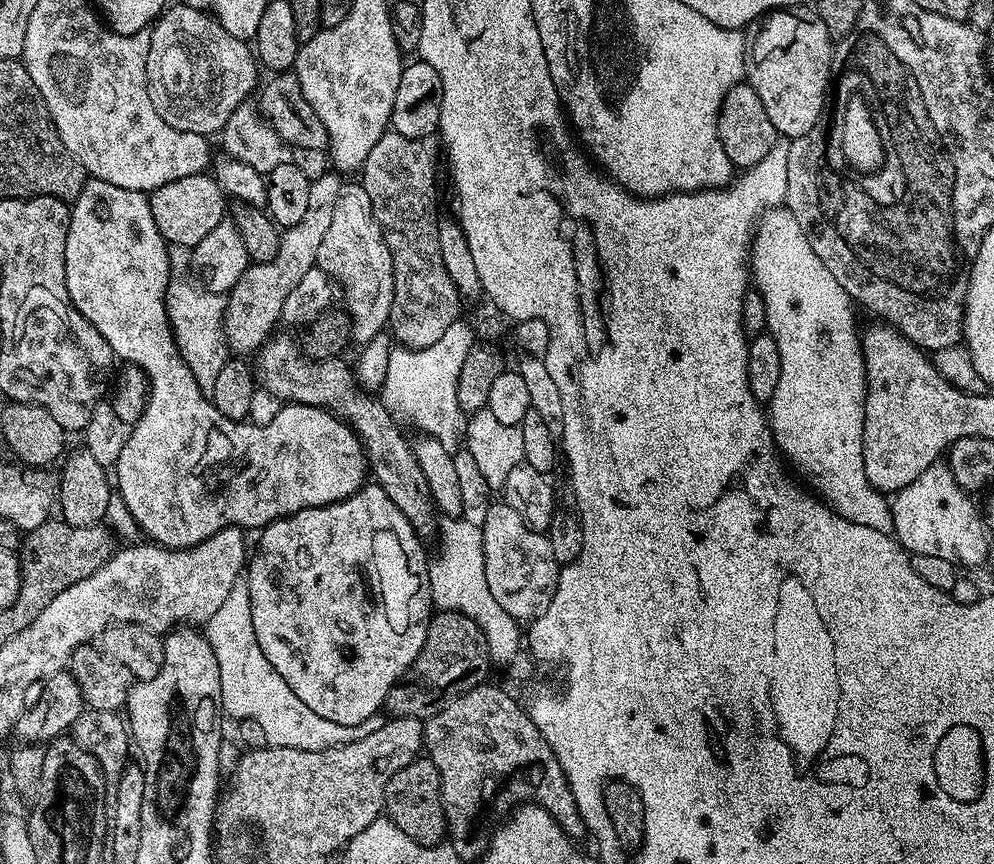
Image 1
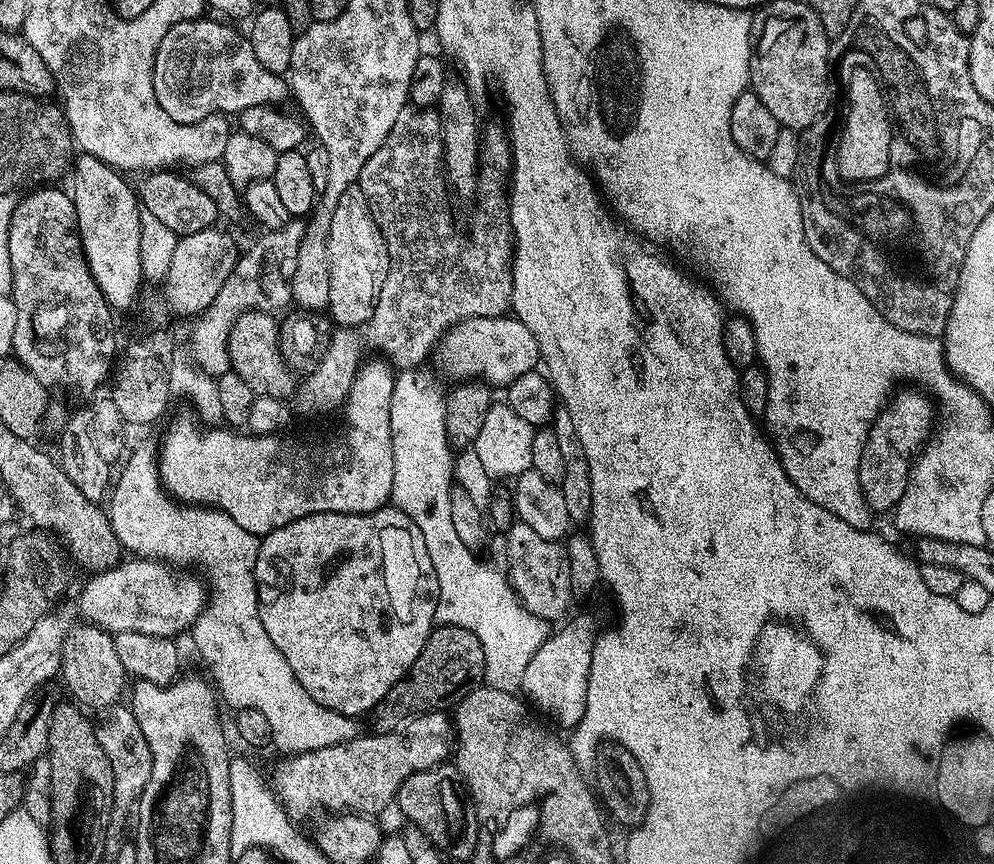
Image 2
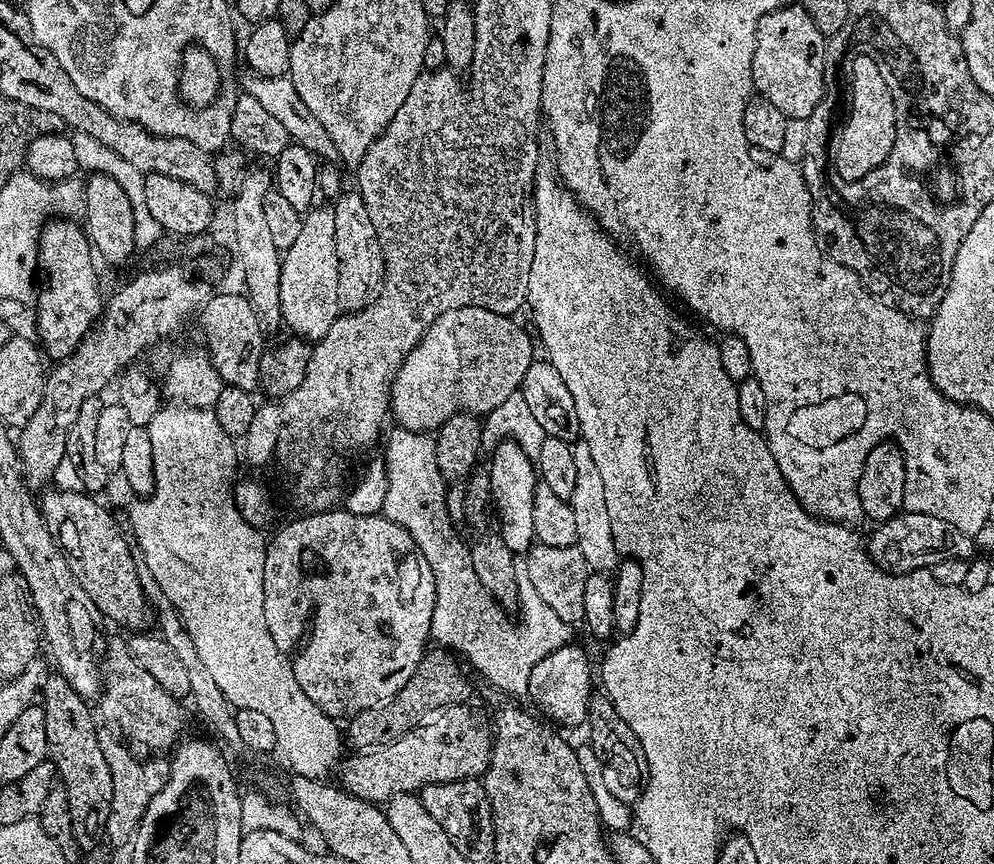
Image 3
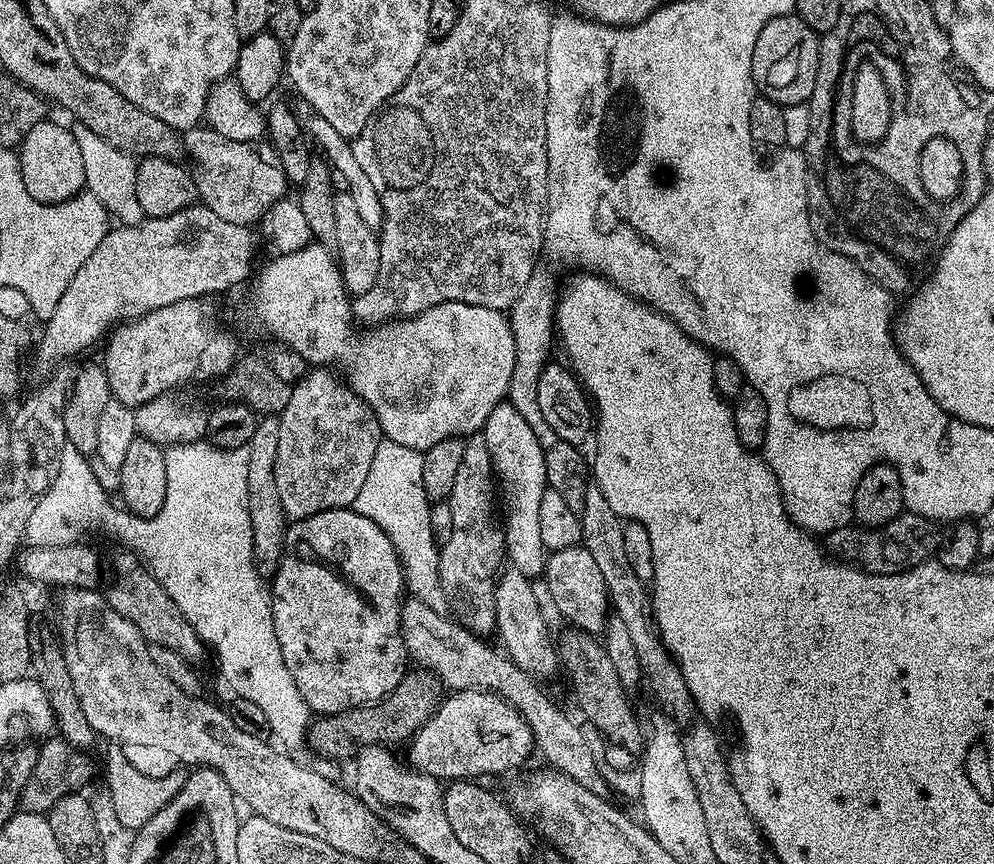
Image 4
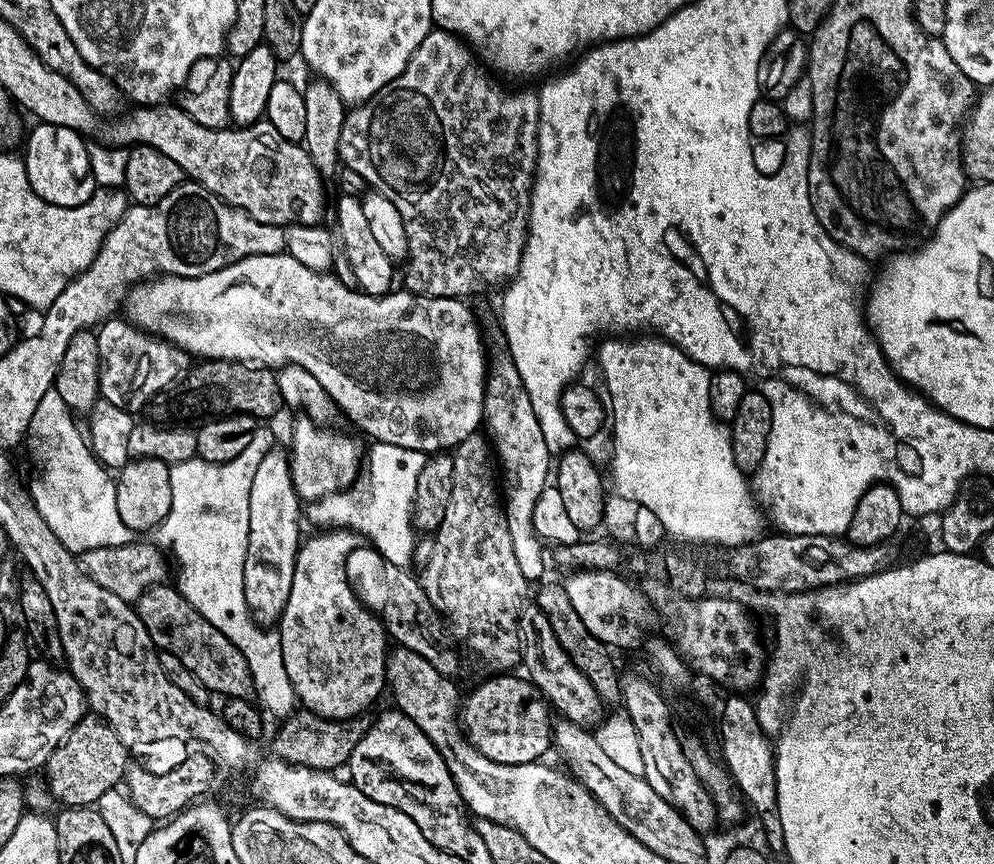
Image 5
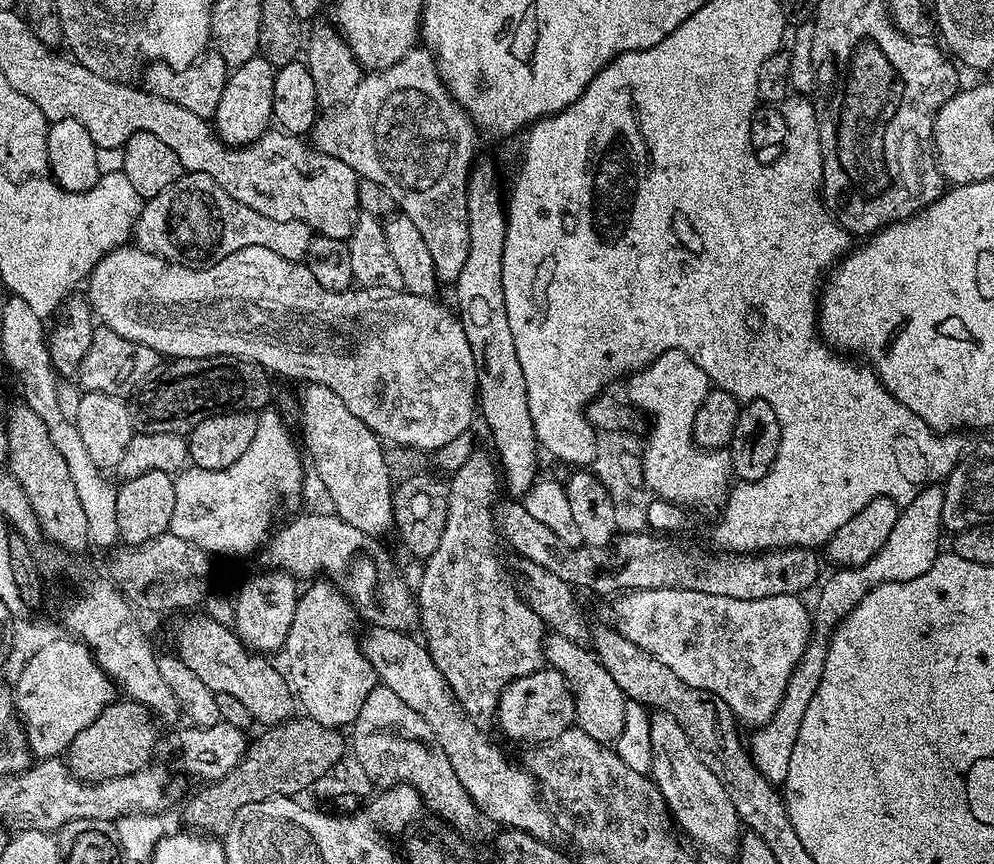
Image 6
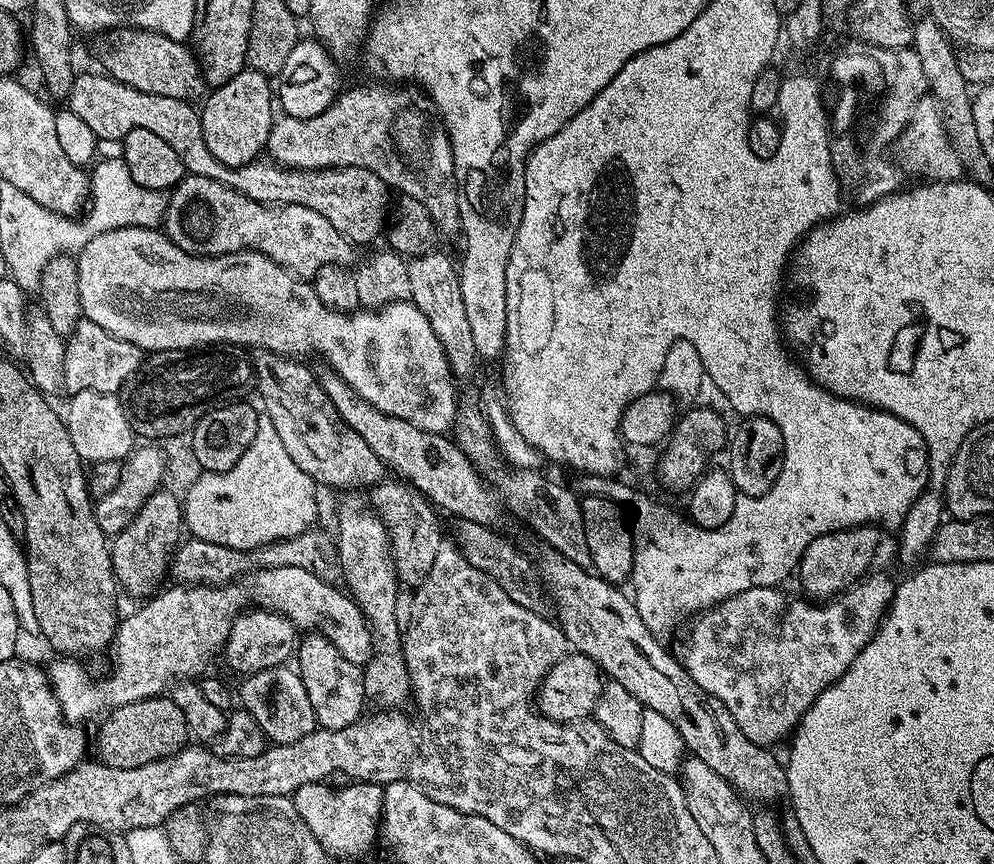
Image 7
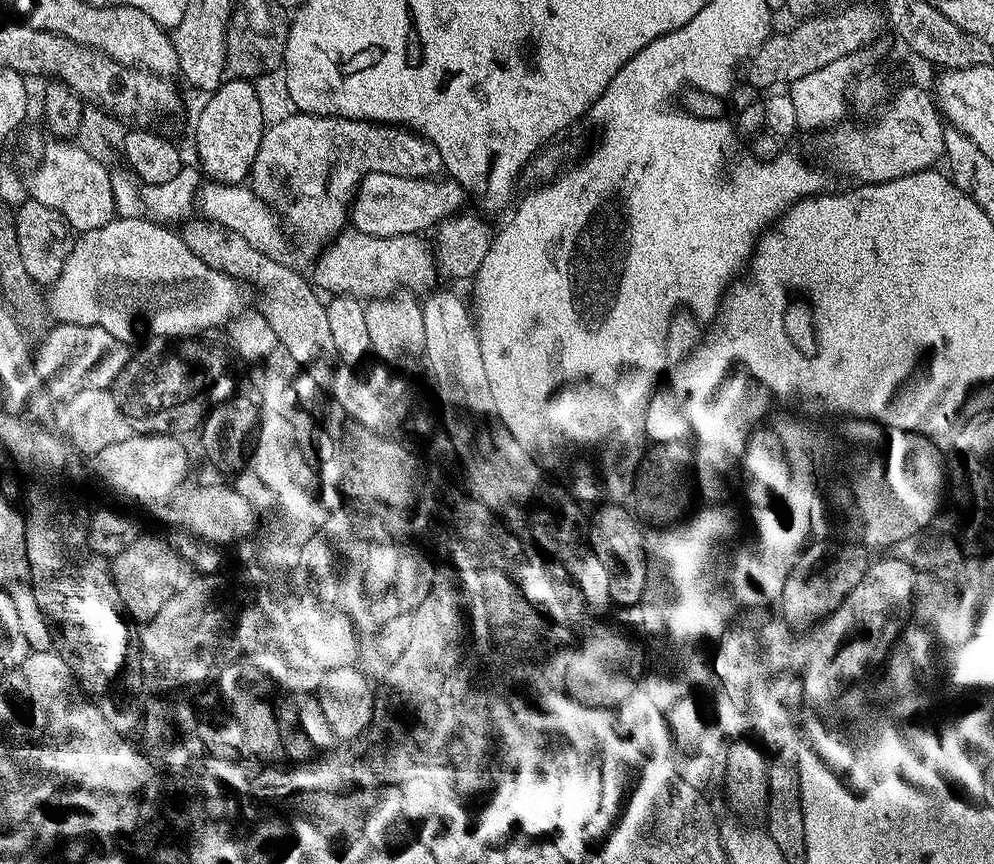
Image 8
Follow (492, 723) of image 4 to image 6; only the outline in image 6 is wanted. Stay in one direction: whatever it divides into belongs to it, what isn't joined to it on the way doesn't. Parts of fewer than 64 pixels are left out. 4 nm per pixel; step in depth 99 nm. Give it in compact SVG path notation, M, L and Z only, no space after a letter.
M541 666L537 672L511 680L504 687L498 705L500 728L512 740L525 740L525 745L535 746L550 738L558 738L567 728L573 727L576 703L566 678L558 670Z

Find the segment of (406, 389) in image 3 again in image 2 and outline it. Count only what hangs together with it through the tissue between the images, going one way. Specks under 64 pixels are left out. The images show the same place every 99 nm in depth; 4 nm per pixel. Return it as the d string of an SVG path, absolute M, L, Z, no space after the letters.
M515 315L479 316L449 328L434 352L434 360L452 382L483 381L489 386L507 386L541 363L538 342Z

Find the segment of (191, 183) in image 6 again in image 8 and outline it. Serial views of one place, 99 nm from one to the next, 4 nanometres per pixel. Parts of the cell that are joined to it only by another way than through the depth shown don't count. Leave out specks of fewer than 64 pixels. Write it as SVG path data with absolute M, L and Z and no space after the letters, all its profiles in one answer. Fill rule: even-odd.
M205 183L198 193L199 208L199 215L203 219L226 226L230 230L234 230L234 234L242 234L242 238L246 238L246 242L250 242L250 246L254 246L254 250L275 260L284 260L287 257L290 236L281 217L276 209L257 196L251 187L244 184ZM345 230L319 253L320 261L310 272L317 289L328 294L345 294L365 301L389 296L397 290L431 289L438 276L433 249L419 235L378 238L355 230Z

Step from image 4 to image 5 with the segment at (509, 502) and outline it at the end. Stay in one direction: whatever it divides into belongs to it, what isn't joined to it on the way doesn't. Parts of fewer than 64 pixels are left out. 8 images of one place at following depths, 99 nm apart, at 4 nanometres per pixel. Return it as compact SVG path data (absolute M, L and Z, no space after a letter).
M503 338L491 341L488 356L488 377L484 383L483 431L486 433L502 473L502 503L506 514L506 526L510 526L510 542L514 545L514 558L522 574L530 582L541 579L544 572L544 548L539 534L534 530L534 505L549 483L554 468L554 456L542 438L542 426L534 418L534 406L530 406L530 394L522 386L518 366L508 352Z

